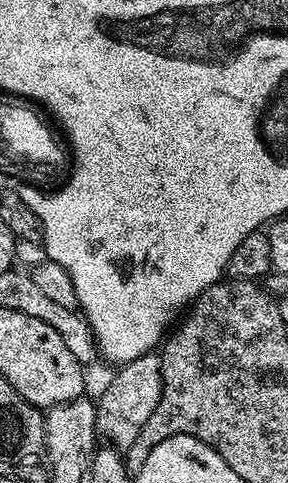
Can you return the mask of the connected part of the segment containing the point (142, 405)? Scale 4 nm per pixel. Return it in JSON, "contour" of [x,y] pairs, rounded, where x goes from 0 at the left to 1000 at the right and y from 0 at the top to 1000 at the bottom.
{"contour":[[[545,729],[503,731],[486,743],[458,743],[406,766],[410,774],[368,797],[368,807],[333,822],[340,894],[385,923],[434,934],[514,876],[514,859],[542,851],[563,816],[563,741]]]}

